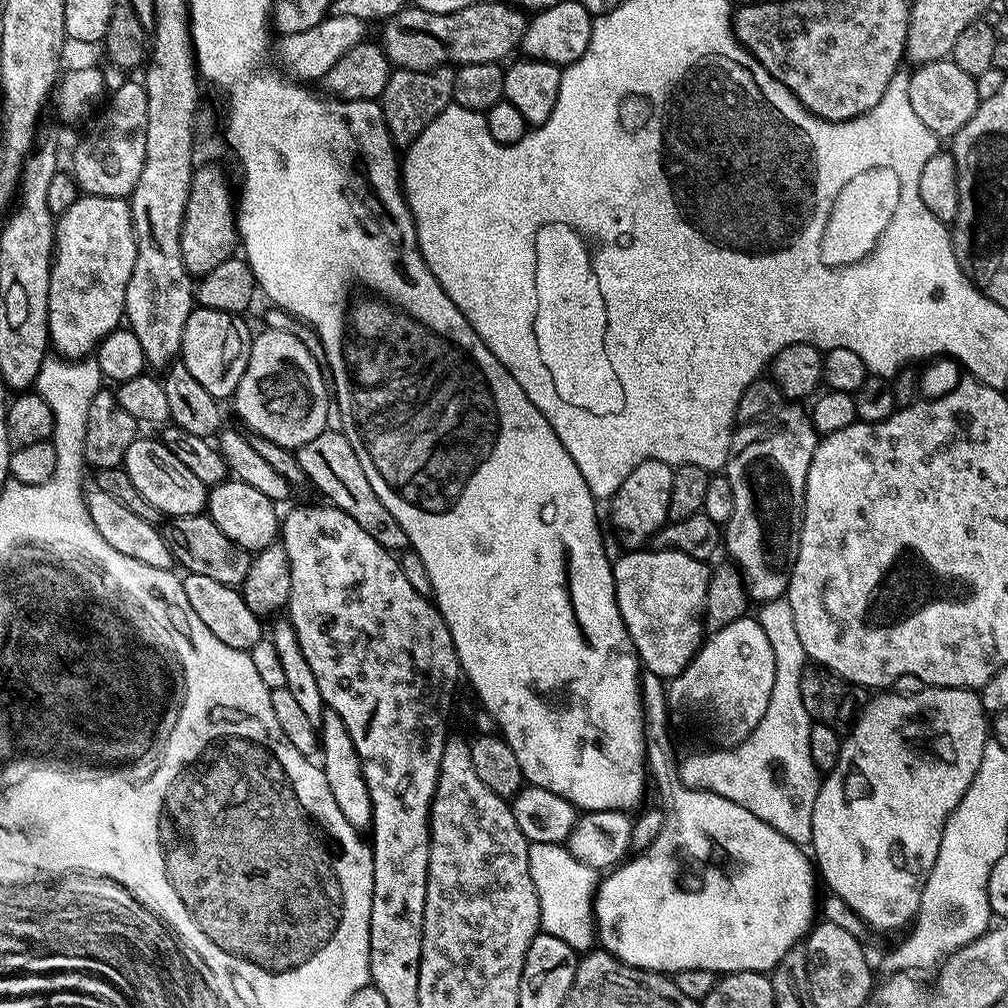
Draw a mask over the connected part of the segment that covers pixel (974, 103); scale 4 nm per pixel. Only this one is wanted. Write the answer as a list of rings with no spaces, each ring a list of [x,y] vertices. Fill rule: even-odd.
[[[950,58],[931,61],[928,64],[919,65],[916,73],[906,81],[906,87],[910,94],[910,106],[914,106],[914,114],[926,122],[926,126],[937,138],[951,138],[955,136],[966,122],[976,113],[981,99],[978,94],[976,77],[966,74]]]

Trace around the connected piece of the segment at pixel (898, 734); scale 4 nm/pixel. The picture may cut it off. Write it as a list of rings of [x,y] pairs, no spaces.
[[[921,687],[921,692],[912,692],[907,696],[904,692],[880,694],[877,700],[872,700],[868,705],[863,705],[862,711],[855,717],[852,732],[852,744],[857,748],[845,747],[840,753],[838,762],[821,779],[820,789],[814,798],[814,812],[812,814],[812,842],[811,855],[814,857],[815,867],[819,875],[828,883],[827,891],[831,895],[842,898],[850,910],[870,928],[892,930],[900,928],[904,923],[915,917],[920,909],[920,899],[926,878],[934,866],[934,858],[938,858],[938,846],[944,833],[944,824],[948,821],[949,814],[958,806],[958,802],[966,794],[970,782],[974,782],[974,774],[978,774],[978,766],[982,762],[982,750],[990,739],[990,720],[984,711],[984,704],[975,691],[967,688],[934,688]]]

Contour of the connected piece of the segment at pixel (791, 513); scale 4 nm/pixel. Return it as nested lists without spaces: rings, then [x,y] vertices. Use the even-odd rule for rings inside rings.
[[[784,402],[758,420],[735,429],[732,445],[728,447],[726,475],[734,494],[734,514],[722,532],[722,544],[730,555],[731,563],[740,569],[744,587],[751,599],[767,602],[779,599],[788,591],[788,580],[800,549],[800,526],[804,523],[804,491],[806,474],[814,458],[818,433],[811,415],[800,409],[796,402]]]

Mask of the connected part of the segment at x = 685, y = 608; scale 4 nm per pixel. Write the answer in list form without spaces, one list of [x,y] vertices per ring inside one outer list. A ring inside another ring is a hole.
[[[661,547],[660,552],[644,551],[648,550],[628,550],[625,556],[615,557],[612,577],[616,587],[616,605],[641,665],[660,677],[673,678],[691,662],[702,643],[700,624],[702,628],[710,568],[705,561],[685,552],[675,552],[672,548]]]

